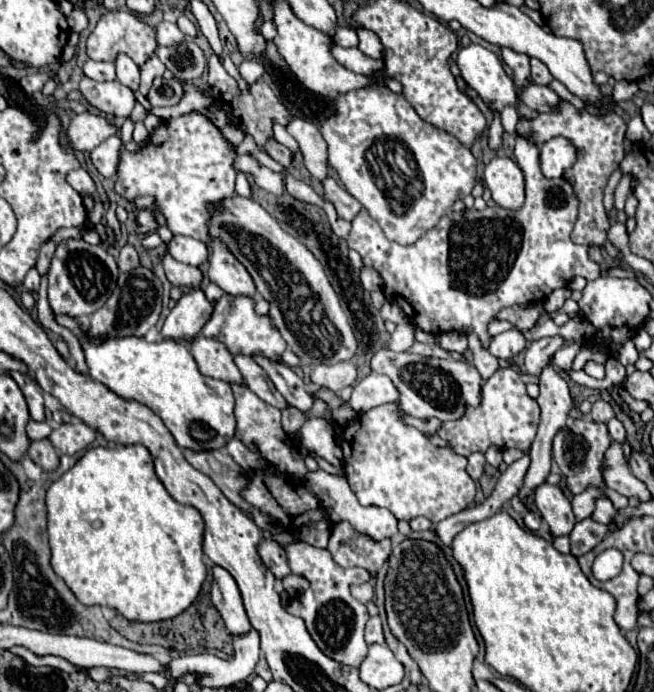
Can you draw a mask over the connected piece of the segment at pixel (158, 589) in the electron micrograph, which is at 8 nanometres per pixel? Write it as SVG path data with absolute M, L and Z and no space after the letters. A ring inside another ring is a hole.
M122 445L122 447L92 447L88 449L78 463L68 469L58 481L54 481L46 493L46 507L48 507L48 535L50 535L50 547L52 547L52 569L66 581L66 585L72 589L72 593L78 597L84 605L110 605L118 613L122 613L130 621L164 621L180 615L186 611L194 599L200 593L200 587L206 579L206 565L202 559L202 537L204 537L204 519L198 509L190 505L182 505L174 501L160 479L154 473L154 463L144 445Z

